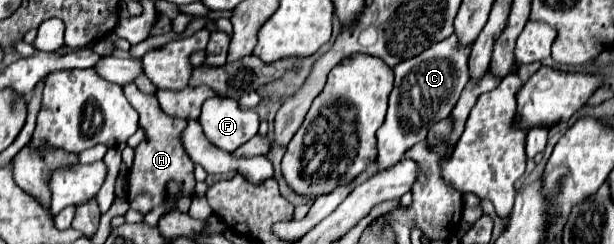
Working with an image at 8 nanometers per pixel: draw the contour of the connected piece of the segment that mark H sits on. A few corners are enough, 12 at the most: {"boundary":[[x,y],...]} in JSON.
{"boundary":[[122,85],[146,137],[128,173],[128,203],[148,213],[176,181],[192,195],[186,123],[154,95]]}

